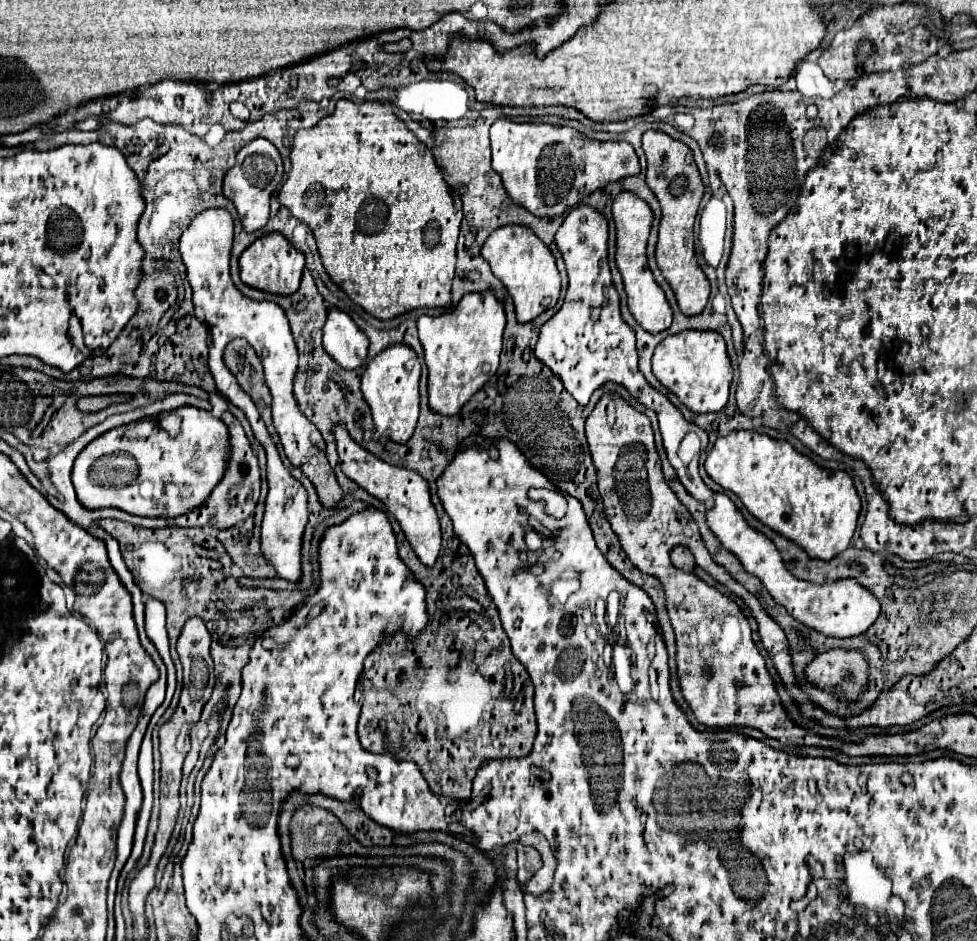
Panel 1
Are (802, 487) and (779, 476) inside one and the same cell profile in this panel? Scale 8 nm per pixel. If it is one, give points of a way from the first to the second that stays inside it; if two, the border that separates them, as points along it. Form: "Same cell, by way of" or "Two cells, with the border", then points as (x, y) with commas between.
Same cell, by way of (802, 479)

